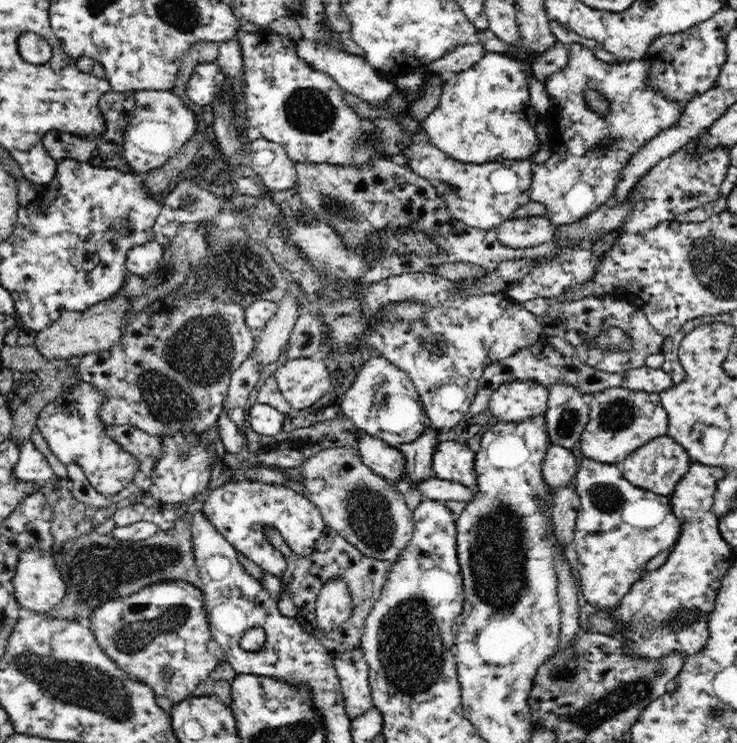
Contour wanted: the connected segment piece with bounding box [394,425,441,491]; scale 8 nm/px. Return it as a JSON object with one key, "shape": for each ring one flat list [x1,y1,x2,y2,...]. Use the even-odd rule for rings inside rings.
{"shape":[[427,425,414,442,406,442,397,446,397,449,405,455,406,462,404,480,394,483,400,491,415,487,418,481,434,475,432,457,441,442,440,435,438,427]]}

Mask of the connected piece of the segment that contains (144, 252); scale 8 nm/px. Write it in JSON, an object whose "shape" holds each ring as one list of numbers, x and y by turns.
{"shape":[[148,239,143,243,136,243,127,251,126,266,129,273,148,275,156,270,162,260,164,249,156,239]]}

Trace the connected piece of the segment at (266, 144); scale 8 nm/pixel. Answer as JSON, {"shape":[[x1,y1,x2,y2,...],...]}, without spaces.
{"shape":[[259,137,251,142,250,166,268,192,283,195,298,181,295,162,282,145]]}

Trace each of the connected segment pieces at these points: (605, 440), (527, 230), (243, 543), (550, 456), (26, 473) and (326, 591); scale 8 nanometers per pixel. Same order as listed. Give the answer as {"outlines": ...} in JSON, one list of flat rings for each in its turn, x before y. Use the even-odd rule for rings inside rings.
{"outlines":[[[614,387,589,396,589,417,580,437,580,453,596,462,620,464,637,448,644,446,653,438,667,434,669,414,661,405,659,393,634,391,628,388]],[[511,217,495,228,499,244,510,249,528,249,553,240,556,228,544,217]],[[254,478,232,480,210,490,203,497,202,514,233,548,258,565,264,572,281,575,287,563,280,551,269,543,274,534,283,538,299,556,310,556,325,523,318,507,308,497,296,493,283,483]],[[551,444,542,463,544,482,552,490,565,487,576,474,577,462,572,449]],[[30,439,24,440,20,446,21,453,14,468,14,473,20,479,33,479,34,482,42,484,54,478,54,473,46,457,34,447]],[[334,578,330,580,318,594,317,622,322,629,339,626,350,618,352,601,344,582]]]}

